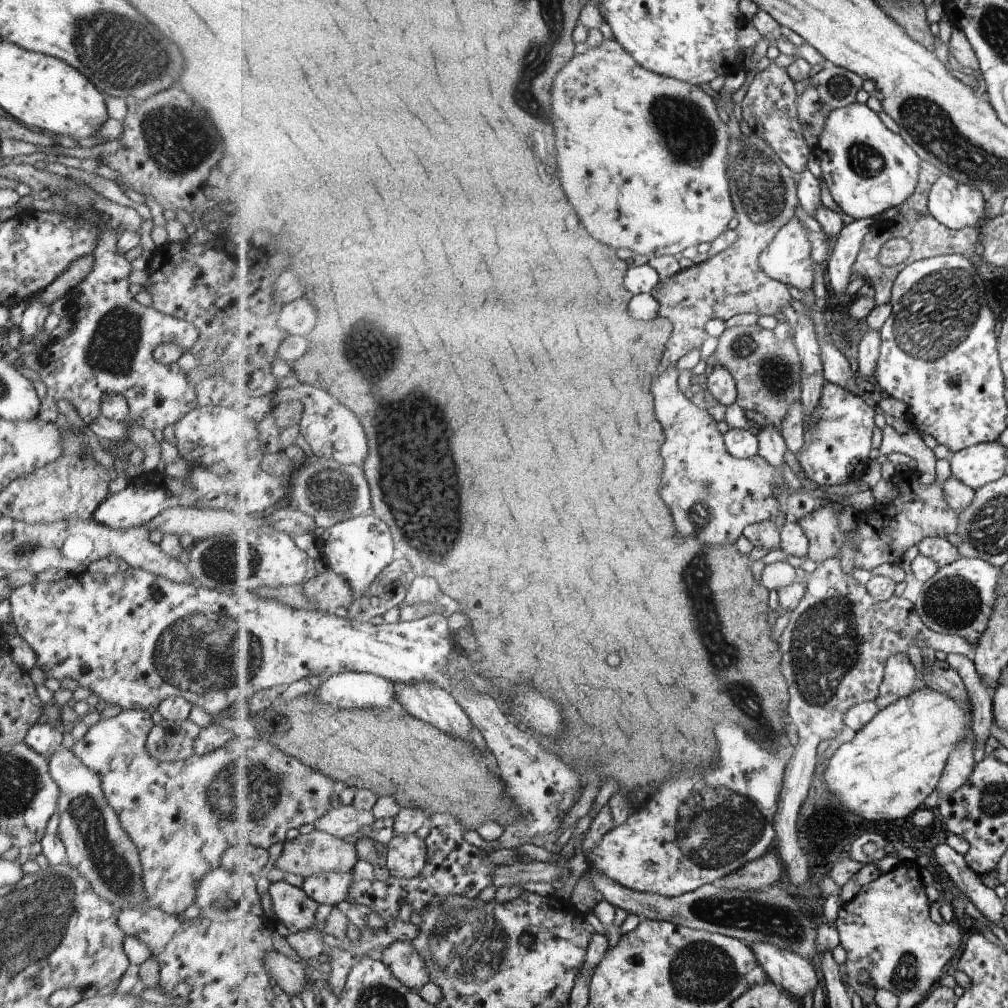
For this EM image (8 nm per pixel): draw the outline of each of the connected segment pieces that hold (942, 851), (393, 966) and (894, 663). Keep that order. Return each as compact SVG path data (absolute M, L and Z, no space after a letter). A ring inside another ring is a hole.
M947 842L935 848L935 858L945 871L949 873L957 888L963 892L978 911L996 926L1001 927L1005 912L1005 900L997 896L994 889L981 882L977 874L966 862L964 855L952 849Z
M411 941L394 942L383 950L382 961L409 989L419 991L429 982L429 972L425 968L425 962L417 954Z
M905 653L891 655L886 664L884 682L880 686L880 695L876 700L880 708L885 708L915 691L917 673L911 660L909 660L909 656Z

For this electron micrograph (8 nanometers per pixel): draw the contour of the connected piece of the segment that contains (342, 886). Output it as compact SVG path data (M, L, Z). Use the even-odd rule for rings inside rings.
M334 872L329 875L313 875L304 879L302 889L319 904L337 906L348 901L353 882L351 873Z

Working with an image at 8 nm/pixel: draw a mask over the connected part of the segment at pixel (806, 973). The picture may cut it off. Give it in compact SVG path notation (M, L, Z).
M753 943L749 946L757 955L758 962L764 966L769 980L797 1000L801 1001L817 985L822 985L820 972L815 971L811 961L800 954L771 943Z

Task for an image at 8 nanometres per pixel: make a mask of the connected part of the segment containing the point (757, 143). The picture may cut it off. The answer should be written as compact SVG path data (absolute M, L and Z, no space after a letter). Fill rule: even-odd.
M755 132L749 136L743 135L740 139L733 139L733 154L737 154L737 158L733 158L733 162L729 164L729 178L738 217L738 226L735 229L738 234L737 240L714 257L702 263L693 264L669 280L661 281L662 289L659 293L651 292L659 301L659 316L673 323L673 332L665 346L665 352L658 358L659 366L663 371L674 367L677 360L684 355L694 351L698 352L701 344L709 337L705 330L709 320L720 318L723 322L727 322L734 316L747 313L781 317L781 312L793 304L789 285L763 272L758 260L761 251L771 244L779 230L795 216L795 208L799 206L798 188L795 188L795 180L793 180L795 174L789 168L785 168L781 157L773 150L773 147Z

